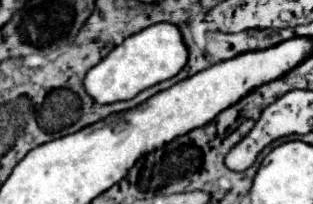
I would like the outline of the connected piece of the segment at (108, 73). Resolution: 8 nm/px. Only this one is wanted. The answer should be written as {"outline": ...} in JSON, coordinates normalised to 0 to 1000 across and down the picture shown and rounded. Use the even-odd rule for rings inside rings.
{"outline":[[[498,113],[460,152],[409,181],[390,221],[364,230],[313,319],[300,319],[275,377],[275,456],[307,505],[371,505],[435,475],[447,446],[556,377],[601,299],[601,240],[581,172],[550,113]]]}

